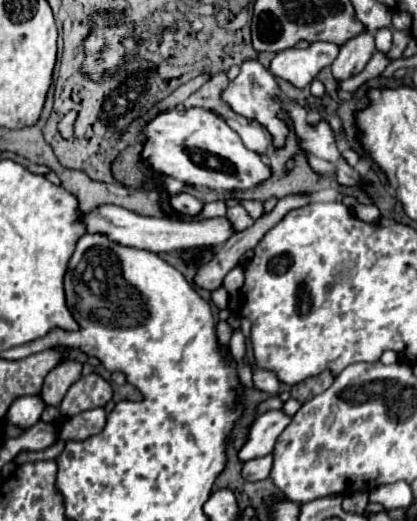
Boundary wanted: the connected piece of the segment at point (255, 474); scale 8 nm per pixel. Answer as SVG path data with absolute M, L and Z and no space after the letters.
M261 456L261 458L255 458L255 460L249 460L243 464L241 468L241 476L245 480L265 480L269 476L269 470L271 470L271 464L273 464L273 456Z

